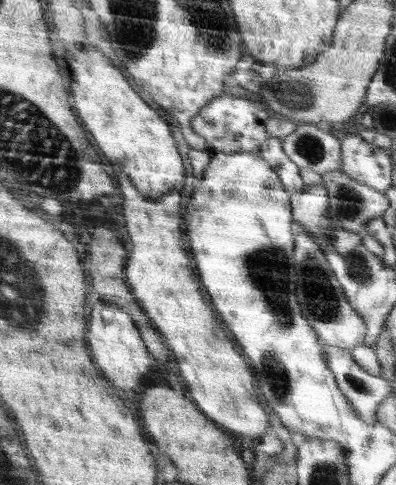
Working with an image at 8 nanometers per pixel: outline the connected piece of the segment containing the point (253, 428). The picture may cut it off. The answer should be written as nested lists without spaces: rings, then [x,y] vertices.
[[[117,173],[123,185],[123,215],[133,241],[130,261],[127,261],[127,282],[138,297],[147,316],[155,322],[155,328],[163,335],[171,356],[181,369],[185,390],[199,409],[215,423],[236,435],[240,442],[259,441],[261,435],[271,429],[269,415],[261,403],[259,393],[253,387],[253,373],[247,359],[235,349],[235,343],[227,337],[223,323],[219,323],[213,305],[205,301],[202,281],[193,267],[193,255],[189,241],[185,241],[181,199],[179,193],[171,193],[167,201],[149,201]]]

